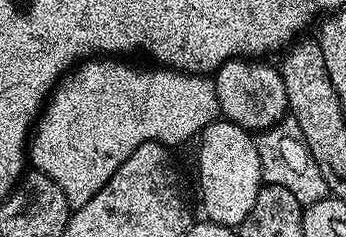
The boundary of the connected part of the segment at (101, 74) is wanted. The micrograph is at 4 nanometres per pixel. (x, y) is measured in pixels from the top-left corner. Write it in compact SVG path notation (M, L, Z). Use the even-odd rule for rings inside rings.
M88 59L77 64L52 90L35 122L30 137L31 168L54 179L73 210L90 203L142 143L157 141L159 145L175 147L191 137L199 138L203 129L220 117L216 82L211 76L163 67L135 69L124 61L127 60Z

